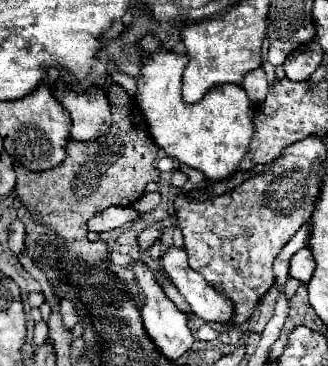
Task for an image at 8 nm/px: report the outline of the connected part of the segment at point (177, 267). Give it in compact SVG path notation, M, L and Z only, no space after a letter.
M172 246L162 256L162 266L198 318L220 326L228 326L232 322L232 300L222 292L216 292L198 272L188 266L188 258L182 248Z

